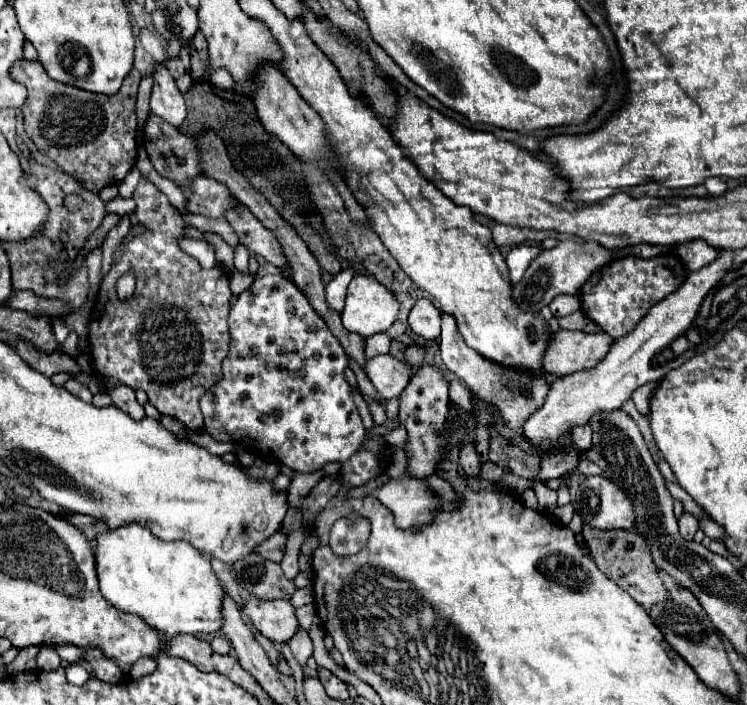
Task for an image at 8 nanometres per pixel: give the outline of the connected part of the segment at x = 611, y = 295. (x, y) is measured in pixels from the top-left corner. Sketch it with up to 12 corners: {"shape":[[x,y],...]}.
{"shape":[[676,255],[594,273],[582,313],[618,339],[686,279]]}

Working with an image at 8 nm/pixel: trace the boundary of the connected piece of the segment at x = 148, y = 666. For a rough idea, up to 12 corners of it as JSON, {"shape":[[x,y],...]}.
{"shape":[[150,657],[138,659],[130,669],[130,677],[138,679],[156,669]]}

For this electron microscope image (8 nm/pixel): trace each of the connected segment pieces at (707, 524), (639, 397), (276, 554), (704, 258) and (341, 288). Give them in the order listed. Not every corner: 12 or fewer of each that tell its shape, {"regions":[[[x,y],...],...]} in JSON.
{"regions":[[[712,519],[700,521],[702,529],[710,539],[724,535],[722,527]],[[660,381],[640,386],[634,391],[632,401],[642,415],[650,411],[652,393]],[[276,531],[256,551],[280,563],[286,549],[286,535]],[[704,241],[676,245],[690,271],[712,263],[718,251]],[[344,269],[326,285],[326,301],[338,313],[344,309],[348,283],[356,269]]]}

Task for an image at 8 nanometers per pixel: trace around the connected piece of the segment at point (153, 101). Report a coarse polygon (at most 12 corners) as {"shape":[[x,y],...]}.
{"shape":[[154,65],[150,111],[180,127],[184,97],[170,71]]}

